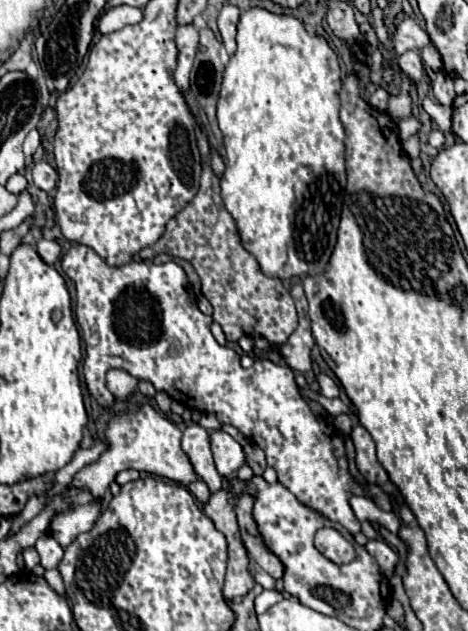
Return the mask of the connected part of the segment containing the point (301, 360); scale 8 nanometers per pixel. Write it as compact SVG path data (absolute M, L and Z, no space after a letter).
M299 319L299 327L289 337L287 345L281 347L283 359L293 371L309 373L311 371L311 349L315 345L315 339L311 335L311 323L309 319Z

